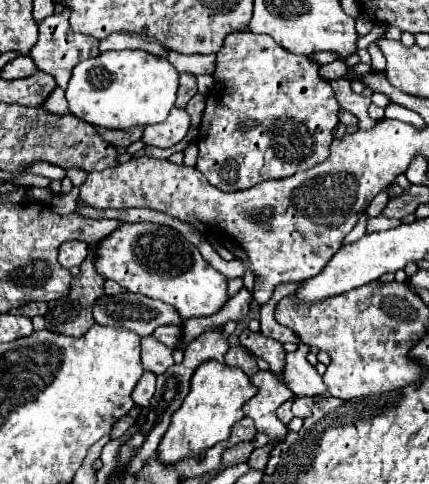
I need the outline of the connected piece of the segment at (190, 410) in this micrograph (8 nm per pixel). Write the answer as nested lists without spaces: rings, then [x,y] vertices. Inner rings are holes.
[[[204,362],[192,376],[190,392],[182,406],[172,414],[168,432],[158,446],[158,462],[164,466],[176,466],[178,462],[194,456],[204,458],[204,452],[218,442],[228,440],[232,426],[242,420],[242,406],[256,394],[250,378],[238,368],[226,368],[220,362]]]

